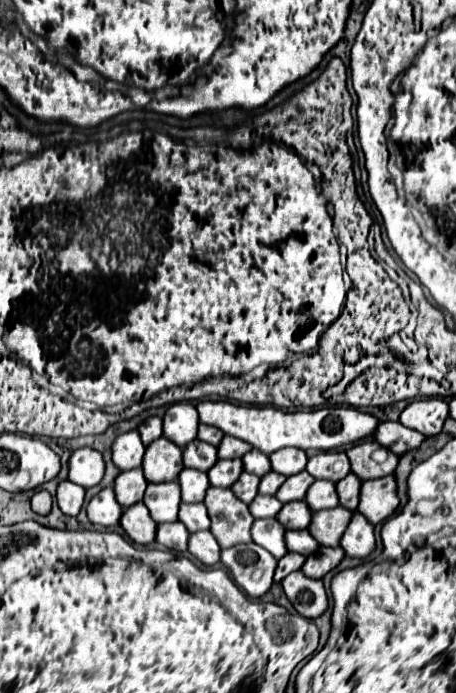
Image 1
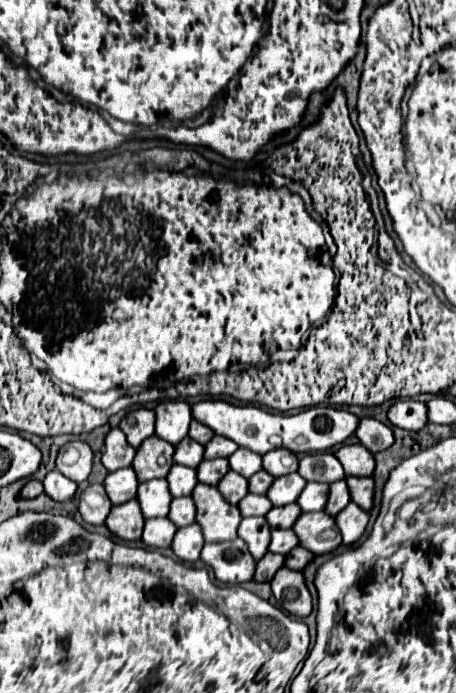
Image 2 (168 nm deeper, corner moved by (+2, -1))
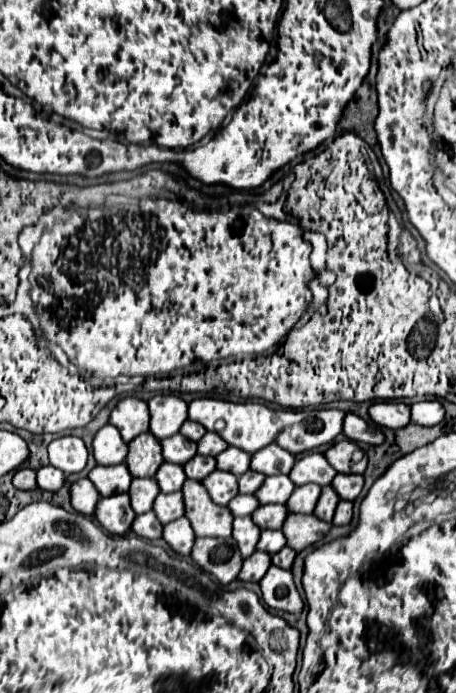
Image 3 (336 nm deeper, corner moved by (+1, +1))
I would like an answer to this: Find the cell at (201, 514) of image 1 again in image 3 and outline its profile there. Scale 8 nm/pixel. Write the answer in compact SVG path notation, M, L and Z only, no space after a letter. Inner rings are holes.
M171 492L171 494L159 494L153 506L153 512L157 514L157 518L167 524L173 522L177 518L185 516L185 502L183 502L183 494L181 492Z

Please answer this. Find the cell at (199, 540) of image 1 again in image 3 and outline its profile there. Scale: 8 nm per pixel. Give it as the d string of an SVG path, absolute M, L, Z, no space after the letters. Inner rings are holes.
M183 516L179 520L173 520L169 524L163 526L163 540L181 556L191 554L193 542L195 542L195 534L191 528L191 522Z

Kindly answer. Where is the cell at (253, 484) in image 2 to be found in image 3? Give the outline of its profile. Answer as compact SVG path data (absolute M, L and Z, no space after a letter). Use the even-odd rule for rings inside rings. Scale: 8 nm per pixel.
M247 470L243 476L239 476L239 494L255 494L263 484L263 480L265 480L265 474Z

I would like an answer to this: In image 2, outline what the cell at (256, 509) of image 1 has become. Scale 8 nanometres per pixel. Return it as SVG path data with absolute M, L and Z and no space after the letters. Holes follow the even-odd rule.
M248 494L248 496L244 496L244 500L240 500L238 508L240 508L242 516L266 516L268 510L272 508L272 502L266 496Z

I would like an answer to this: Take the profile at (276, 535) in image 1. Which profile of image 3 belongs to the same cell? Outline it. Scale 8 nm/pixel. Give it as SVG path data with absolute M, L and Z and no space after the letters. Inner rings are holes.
M237 516L233 522L233 538L237 540L237 546L243 554L243 558L249 558L257 550L257 542L261 536L261 528L253 522L251 516Z

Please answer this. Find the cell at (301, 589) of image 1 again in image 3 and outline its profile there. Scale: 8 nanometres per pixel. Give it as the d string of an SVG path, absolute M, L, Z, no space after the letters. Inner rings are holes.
M271 566L261 580L261 592L263 600L269 608L301 614L303 612L303 600L297 592L297 586L293 582L293 574L289 570L281 570L277 566Z

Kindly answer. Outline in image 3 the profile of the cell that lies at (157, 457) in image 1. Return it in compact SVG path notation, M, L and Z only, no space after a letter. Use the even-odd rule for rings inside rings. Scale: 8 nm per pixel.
M139 434L133 442L129 442L129 458L125 464L131 470L133 478L151 478L163 464L161 442L151 434Z

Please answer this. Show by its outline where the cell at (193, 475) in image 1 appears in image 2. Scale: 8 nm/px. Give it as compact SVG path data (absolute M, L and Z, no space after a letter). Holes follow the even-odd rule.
M174 464L166 476L168 480L168 488L172 496L190 496L192 488L196 486L196 472L192 468L186 466L178 466Z

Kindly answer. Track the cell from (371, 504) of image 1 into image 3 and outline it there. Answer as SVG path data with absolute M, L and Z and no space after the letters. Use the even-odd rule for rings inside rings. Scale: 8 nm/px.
M337 474L333 480L333 488L341 496L341 500L355 500L363 490L363 476L361 474Z

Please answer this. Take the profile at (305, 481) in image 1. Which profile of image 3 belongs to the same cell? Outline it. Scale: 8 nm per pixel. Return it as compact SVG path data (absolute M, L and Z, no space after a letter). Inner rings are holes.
M269 476L255 496L261 504L285 504L293 490L295 484L289 476Z

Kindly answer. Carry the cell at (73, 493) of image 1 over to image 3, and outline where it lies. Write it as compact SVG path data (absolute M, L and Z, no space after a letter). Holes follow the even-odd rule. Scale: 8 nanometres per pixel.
M43 466L37 472L37 478L39 478L39 488L47 492L57 492L65 484L65 474L53 466Z

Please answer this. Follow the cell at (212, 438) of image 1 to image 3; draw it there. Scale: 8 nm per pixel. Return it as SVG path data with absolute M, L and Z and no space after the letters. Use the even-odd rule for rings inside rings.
M187 420L187 422L181 426L181 434L187 436L189 440L193 440L193 442L197 442L205 432L207 432L207 430L205 430L199 422L193 422L193 420Z

